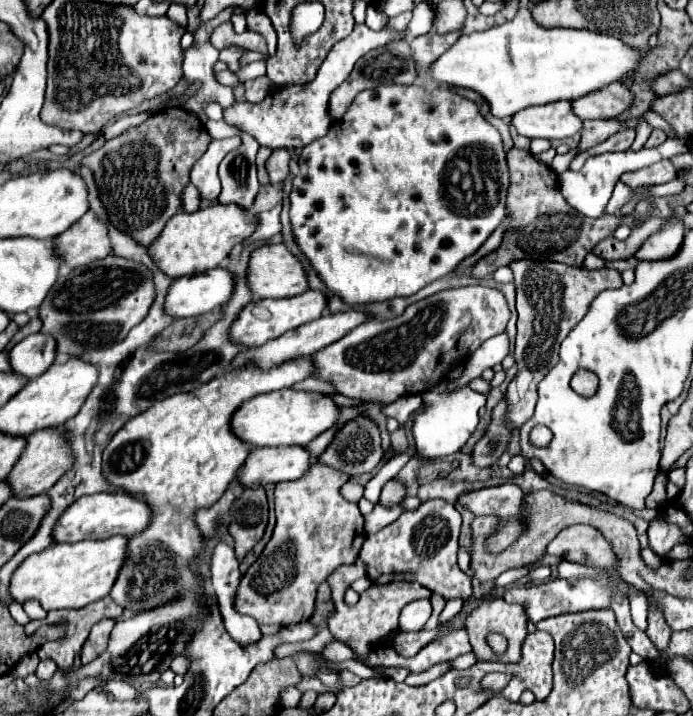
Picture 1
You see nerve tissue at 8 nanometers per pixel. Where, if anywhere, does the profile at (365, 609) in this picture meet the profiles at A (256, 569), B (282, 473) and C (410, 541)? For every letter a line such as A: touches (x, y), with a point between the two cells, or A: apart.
A: touches (339, 565)
B: apart
C: touches (406, 581)

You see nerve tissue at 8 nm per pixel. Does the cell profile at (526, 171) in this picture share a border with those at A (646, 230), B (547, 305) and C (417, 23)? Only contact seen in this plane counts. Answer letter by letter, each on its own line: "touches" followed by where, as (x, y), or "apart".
A: touches (600, 240)
B: touches (545, 259)
C: apart

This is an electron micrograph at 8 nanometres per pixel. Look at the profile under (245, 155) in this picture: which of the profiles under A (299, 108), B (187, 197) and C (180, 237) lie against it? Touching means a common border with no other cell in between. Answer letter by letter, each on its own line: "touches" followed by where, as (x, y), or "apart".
A: touches (253, 138)
B: apart
C: touches (236, 205)

